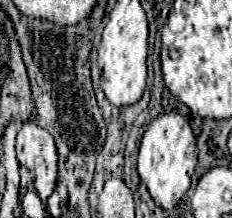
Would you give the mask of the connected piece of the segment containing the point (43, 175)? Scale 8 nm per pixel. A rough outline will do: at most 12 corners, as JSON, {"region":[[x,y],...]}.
{"region":[[34,120],[16,136],[18,162],[36,174],[38,196],[54,190],[58,156]]}

